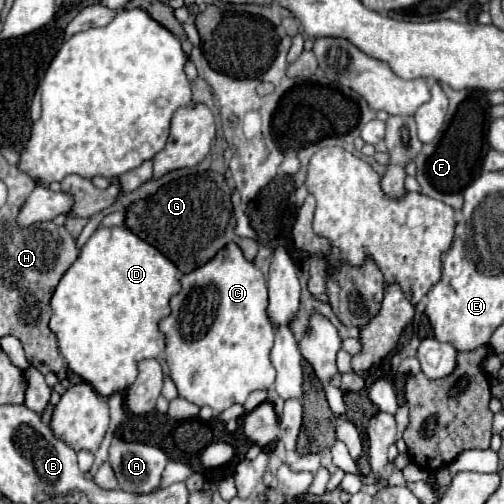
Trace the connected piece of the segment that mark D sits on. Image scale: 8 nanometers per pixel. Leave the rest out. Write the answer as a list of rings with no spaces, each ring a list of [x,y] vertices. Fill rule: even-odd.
[[[98,227],[96,233],[86,241],[86,245],[80,249],[80,255],[78,259],[72,263],[72,267],[62,275],[54,295],[52,295],[52,319],[50,319],[50,329],[52,333],[56,335],[58,339],[58,347],[60,347],[60,353],[64,355],[68,367],[78,375],[82,377],[86,383],[90,383],[94,387],[94,391],[98,391],[102,397],[110,397],[112,393],[116,391],[124,391],[126,387],[130,387],[138,375],[138,363],[142,359],[152,359],[152,357],[158,357],[162,351],[164,351],[164,335],[158,331],[158,323],[160,319],[168,317],[170,315],[170,299],[172,295],[176,295],[180,291],[180,283],[178,283],[178,277],[176,277],[178,269],[174,267],[174,263],[170,259],[166,259],[156,247],[152,247],[150,243],[142,241],[138,235],[134,235],[128,227]]]

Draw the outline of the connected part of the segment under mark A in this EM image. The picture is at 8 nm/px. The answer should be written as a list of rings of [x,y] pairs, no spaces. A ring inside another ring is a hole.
[[[114,441],[108,463],[114,469],[118,485],[128,493],[152,493],[168,463],[164,451],[144,443]]]

